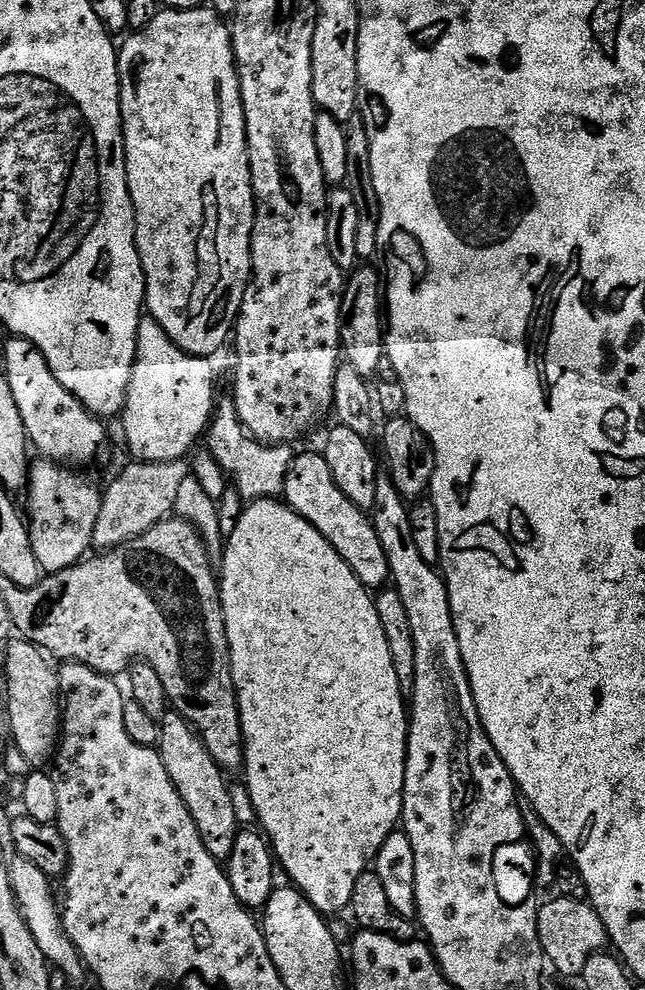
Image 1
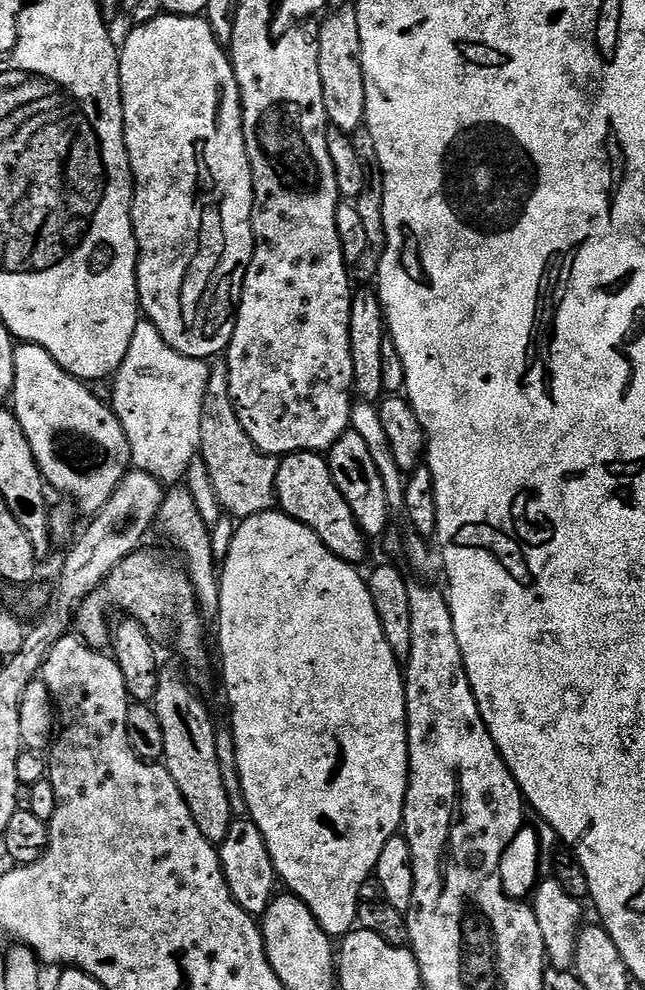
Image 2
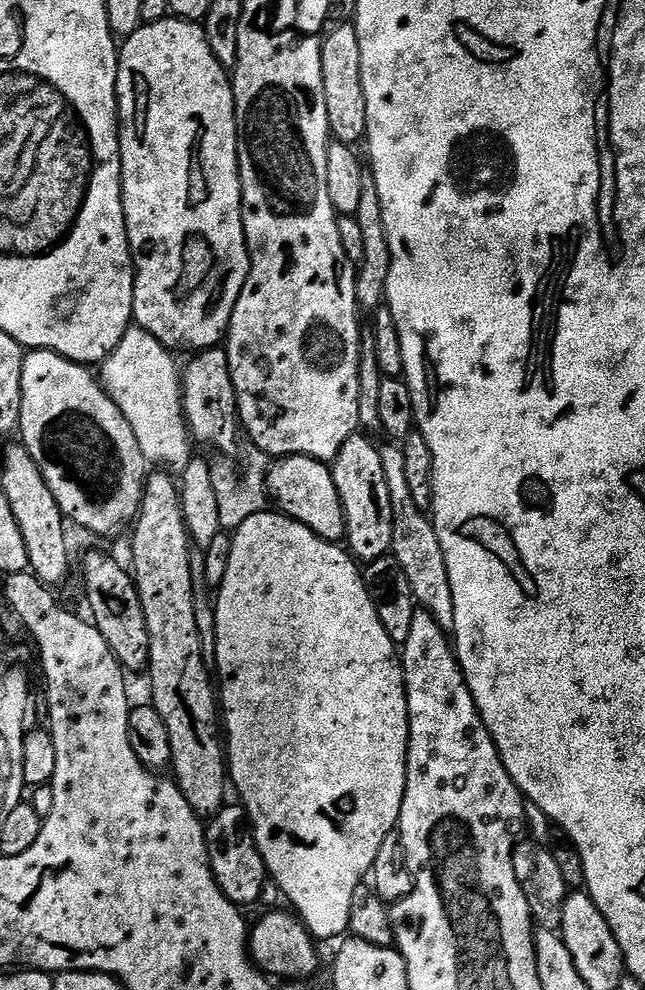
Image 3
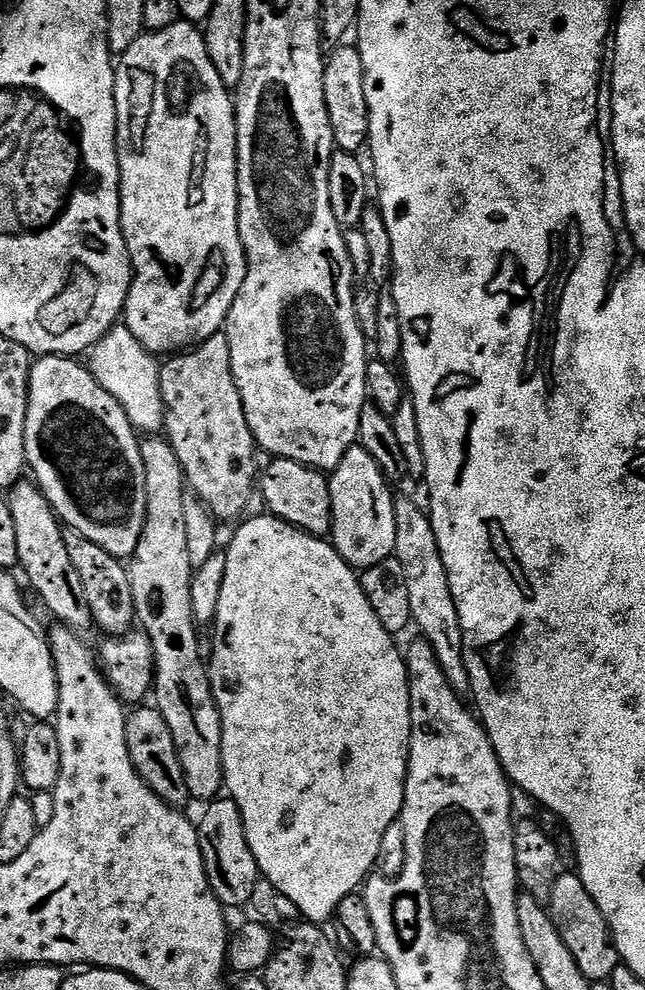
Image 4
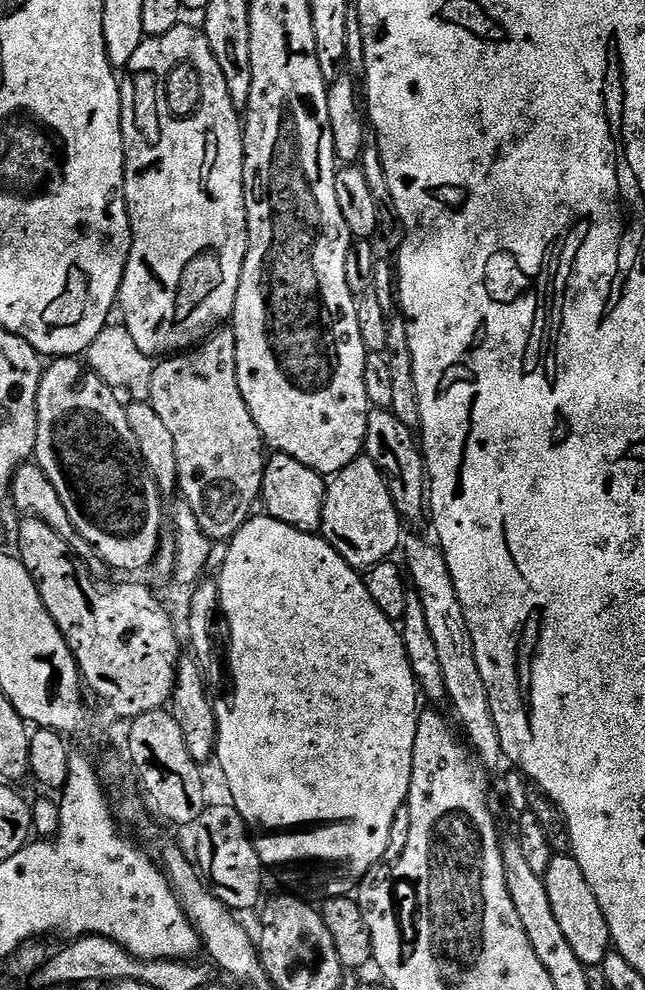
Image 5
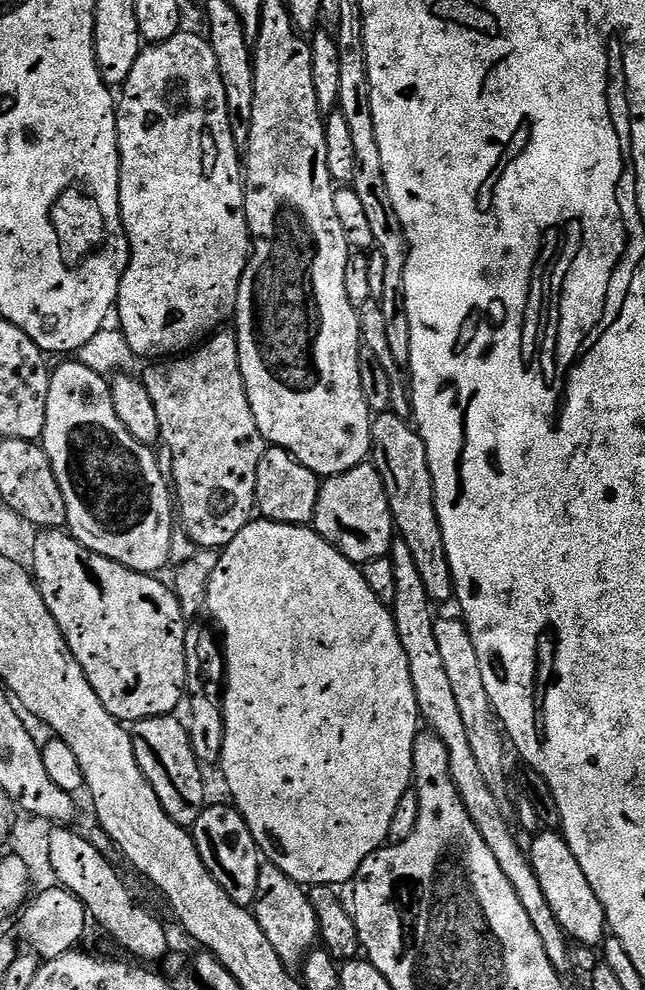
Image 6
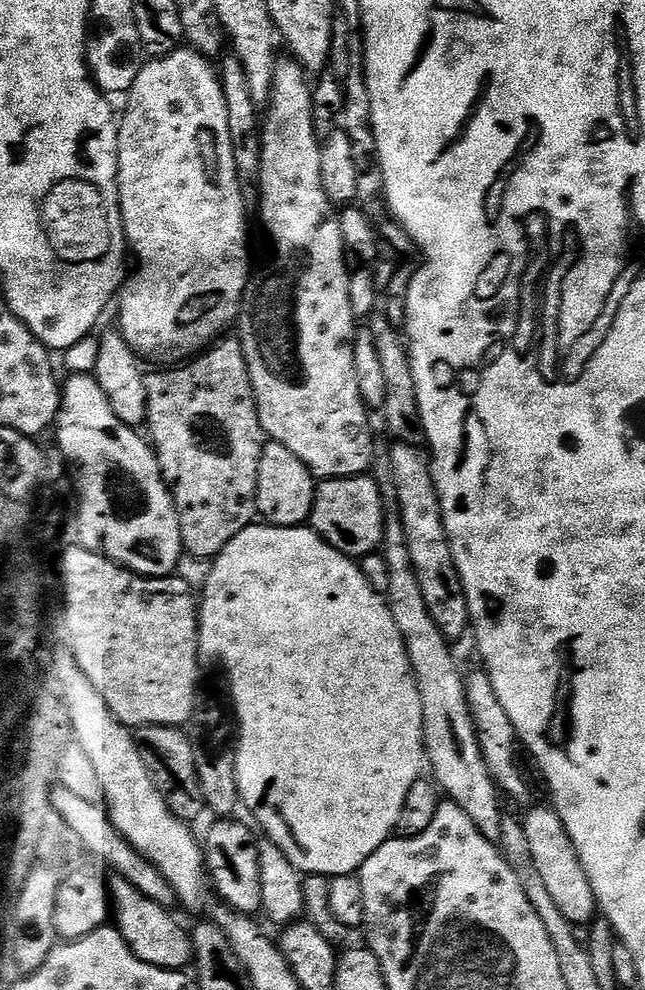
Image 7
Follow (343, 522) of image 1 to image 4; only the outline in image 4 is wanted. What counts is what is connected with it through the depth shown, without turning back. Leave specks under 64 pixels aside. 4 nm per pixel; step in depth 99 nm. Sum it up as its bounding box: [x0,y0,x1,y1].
[258,458,332,537]

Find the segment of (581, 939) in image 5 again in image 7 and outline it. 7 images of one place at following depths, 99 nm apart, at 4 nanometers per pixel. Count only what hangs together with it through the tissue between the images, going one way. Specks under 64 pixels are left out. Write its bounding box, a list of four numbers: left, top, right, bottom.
[522,806,598,926]

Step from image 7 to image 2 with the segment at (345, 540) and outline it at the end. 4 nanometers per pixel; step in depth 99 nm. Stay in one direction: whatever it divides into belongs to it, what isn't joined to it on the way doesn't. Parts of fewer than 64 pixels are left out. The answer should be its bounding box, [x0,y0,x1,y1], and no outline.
[326,431,390,537]

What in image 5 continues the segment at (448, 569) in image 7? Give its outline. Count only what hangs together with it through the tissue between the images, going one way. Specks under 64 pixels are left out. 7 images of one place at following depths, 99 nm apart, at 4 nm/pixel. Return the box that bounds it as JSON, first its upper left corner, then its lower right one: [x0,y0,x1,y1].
[364,408,426,521]

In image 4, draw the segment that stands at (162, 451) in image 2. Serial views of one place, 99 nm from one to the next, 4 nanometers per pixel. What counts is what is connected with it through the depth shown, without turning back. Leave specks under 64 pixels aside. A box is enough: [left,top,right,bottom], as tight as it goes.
[90,326,164,434]

